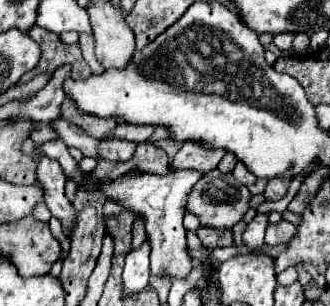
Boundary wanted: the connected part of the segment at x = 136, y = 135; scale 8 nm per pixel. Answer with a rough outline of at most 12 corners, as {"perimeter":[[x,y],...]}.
{"perimeter":[[117,122],[115,134],[131,142],[147,142],[155,126],[125,126]]}

